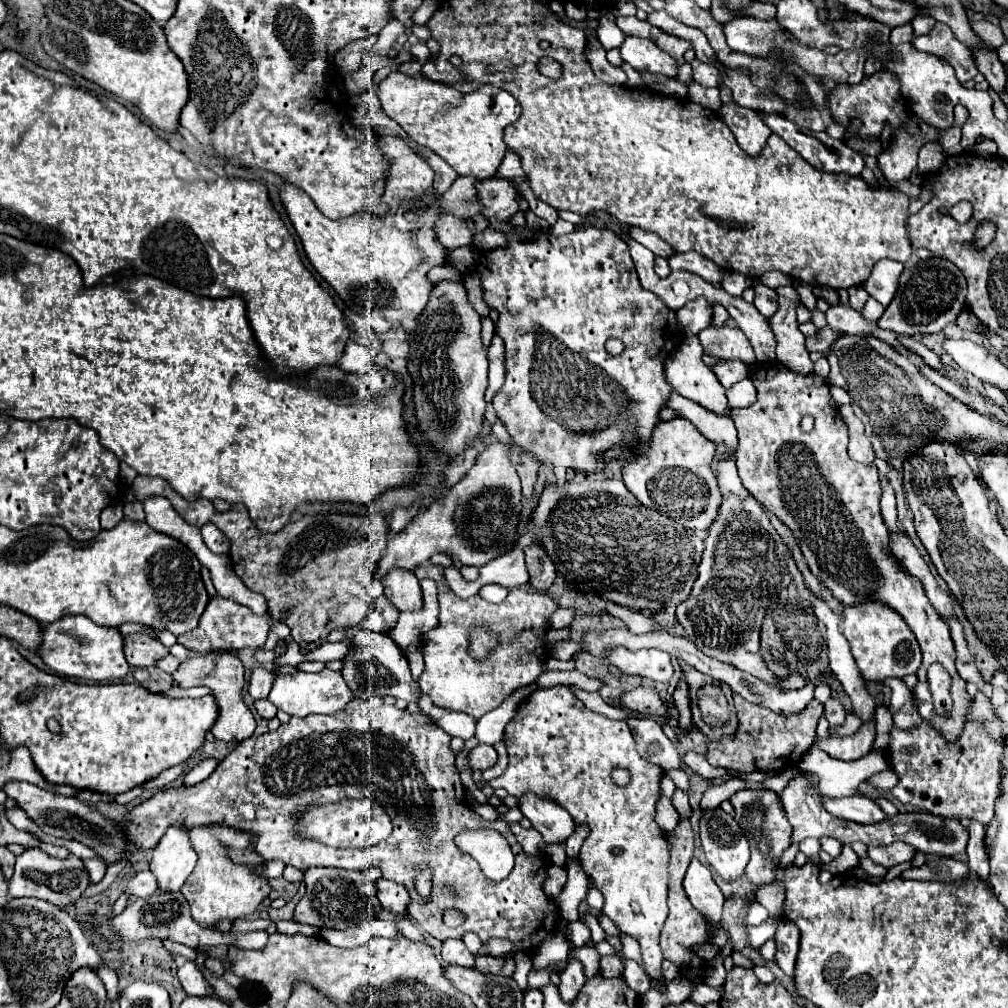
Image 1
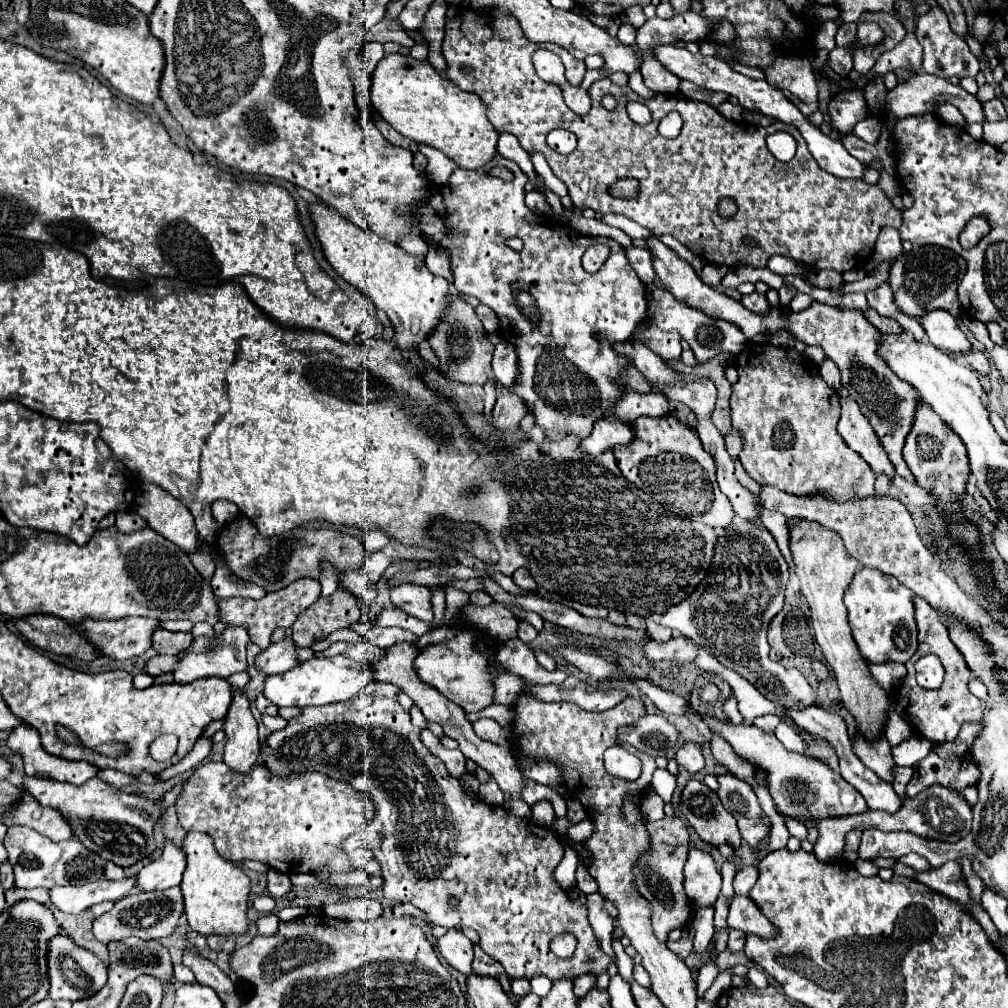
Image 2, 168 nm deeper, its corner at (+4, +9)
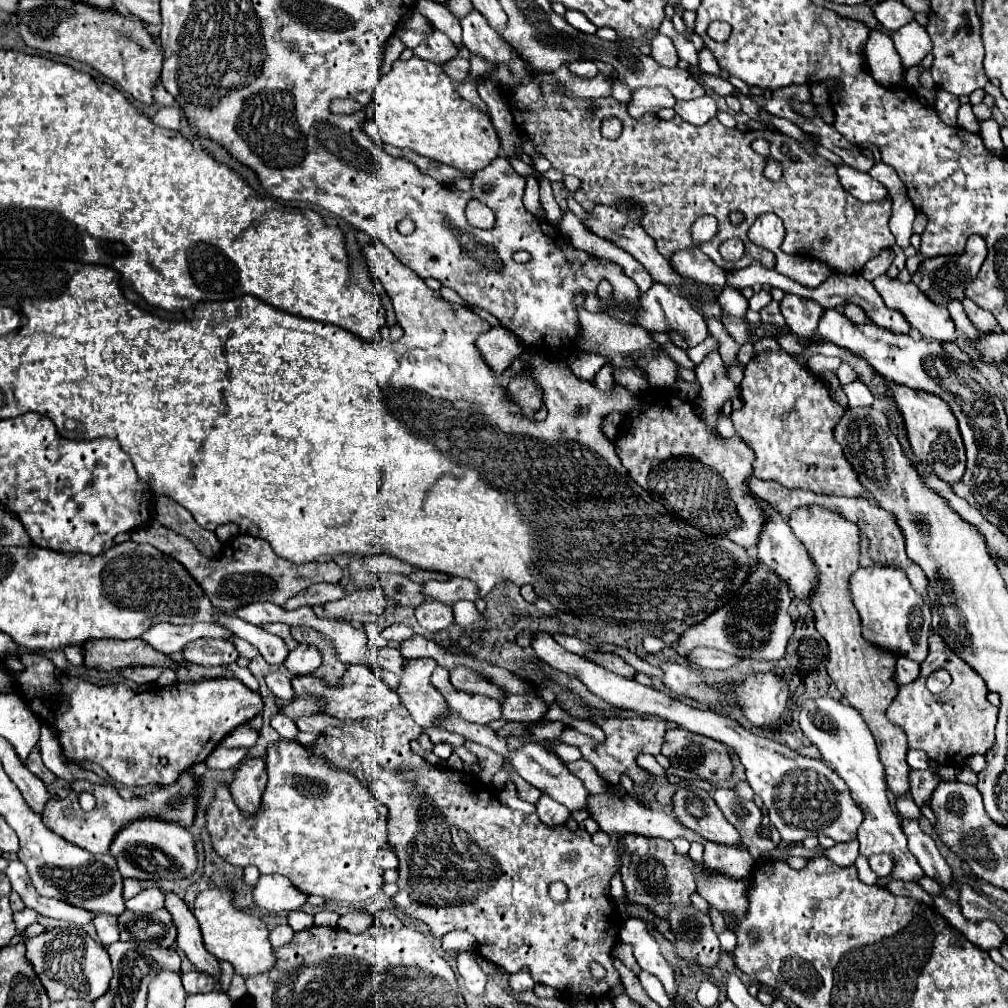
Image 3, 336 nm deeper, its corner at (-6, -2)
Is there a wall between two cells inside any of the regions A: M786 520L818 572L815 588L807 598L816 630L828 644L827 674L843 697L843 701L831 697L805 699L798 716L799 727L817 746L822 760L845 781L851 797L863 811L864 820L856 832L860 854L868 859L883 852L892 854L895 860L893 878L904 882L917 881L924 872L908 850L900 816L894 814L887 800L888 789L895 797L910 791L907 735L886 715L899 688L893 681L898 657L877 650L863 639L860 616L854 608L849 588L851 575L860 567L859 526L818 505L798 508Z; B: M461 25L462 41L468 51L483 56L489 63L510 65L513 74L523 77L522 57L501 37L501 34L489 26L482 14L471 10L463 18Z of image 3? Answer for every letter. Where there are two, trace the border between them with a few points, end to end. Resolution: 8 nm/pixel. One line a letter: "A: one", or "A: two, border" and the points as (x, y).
A: two, border (842, 701), (850, 704), (858, 712), (868, 728), (875, 742), (888, 788)
B: one

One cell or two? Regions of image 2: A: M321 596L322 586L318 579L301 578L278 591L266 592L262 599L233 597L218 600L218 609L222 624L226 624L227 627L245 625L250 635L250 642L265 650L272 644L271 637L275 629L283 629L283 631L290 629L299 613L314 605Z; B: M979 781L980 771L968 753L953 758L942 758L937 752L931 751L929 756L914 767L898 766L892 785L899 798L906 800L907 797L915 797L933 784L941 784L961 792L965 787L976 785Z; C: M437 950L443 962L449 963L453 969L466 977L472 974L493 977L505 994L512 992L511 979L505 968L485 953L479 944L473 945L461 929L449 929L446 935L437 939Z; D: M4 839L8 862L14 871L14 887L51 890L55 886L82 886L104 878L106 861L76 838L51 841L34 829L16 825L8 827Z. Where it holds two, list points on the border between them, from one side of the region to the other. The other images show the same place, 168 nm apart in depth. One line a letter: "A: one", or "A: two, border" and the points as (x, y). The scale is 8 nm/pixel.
A: one
B: two, border (913, 767), (913, 774), (905, 785), (905, 794), (907, 796)
C: two, border (474, 945), (471, 961), (472, 973)
D: one

